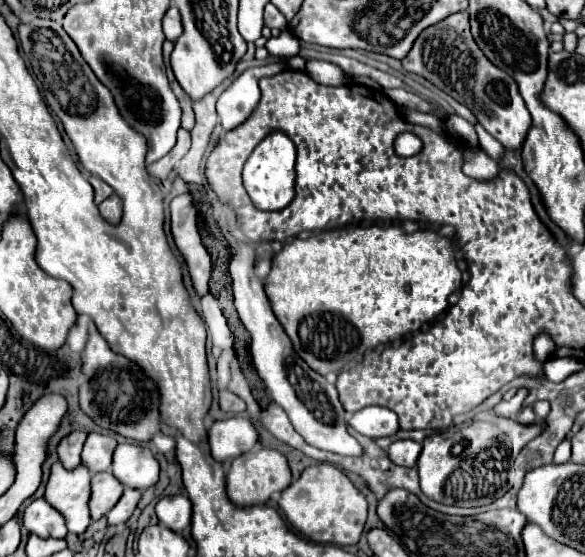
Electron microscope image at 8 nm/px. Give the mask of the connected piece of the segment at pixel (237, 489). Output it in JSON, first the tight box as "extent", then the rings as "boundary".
{"extent":[226,448,290,506],"boundary":[[[260,448],[254,452],[246,452],[228,464],[226,472],[228,498],[238,506],[264,504],[266,498],[270,498],[274,492],[282,492],[286,486],[290,486],[290,466],[286,456],[280,454],[278,450]]]}

